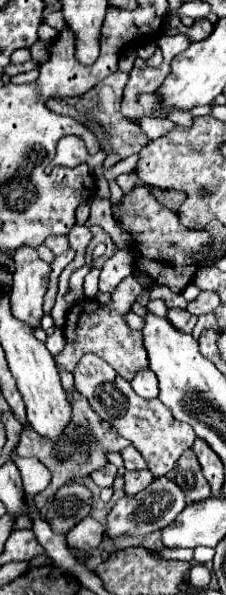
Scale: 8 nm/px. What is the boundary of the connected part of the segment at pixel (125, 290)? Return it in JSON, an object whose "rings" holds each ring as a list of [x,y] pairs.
{"rings":[[[127,276],[113,292],[113,300],[111,304],[99,304],[95,300],[81,300],[77,302],[69,312],[67,312],[67,322],[63,328],[63,334],[67,338],[67,344],[63,348],[63,352],[59,352],[55,356],[57,364],[67,368],[69,372],[73,372],[75,364],[79,362],[79,358],[87,352],[93,352],[100,358],[105,360],[107,364],[111,364],[111,368],[121,374],[125,380],[131,380],[131,376],[135,376],[139,370],[149,368],[147,364],[147,352],[143,348],[143,338],[139,336],[137,330],[131,330],[127,326],[127,322],[123,320],[123,314],[131,310],[135,298],[141,292],[141,284],[133,278]]]}

